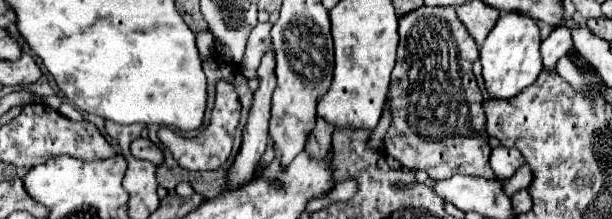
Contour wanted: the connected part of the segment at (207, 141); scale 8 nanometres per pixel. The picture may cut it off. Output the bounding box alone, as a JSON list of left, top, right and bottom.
[168,82,240,170]

